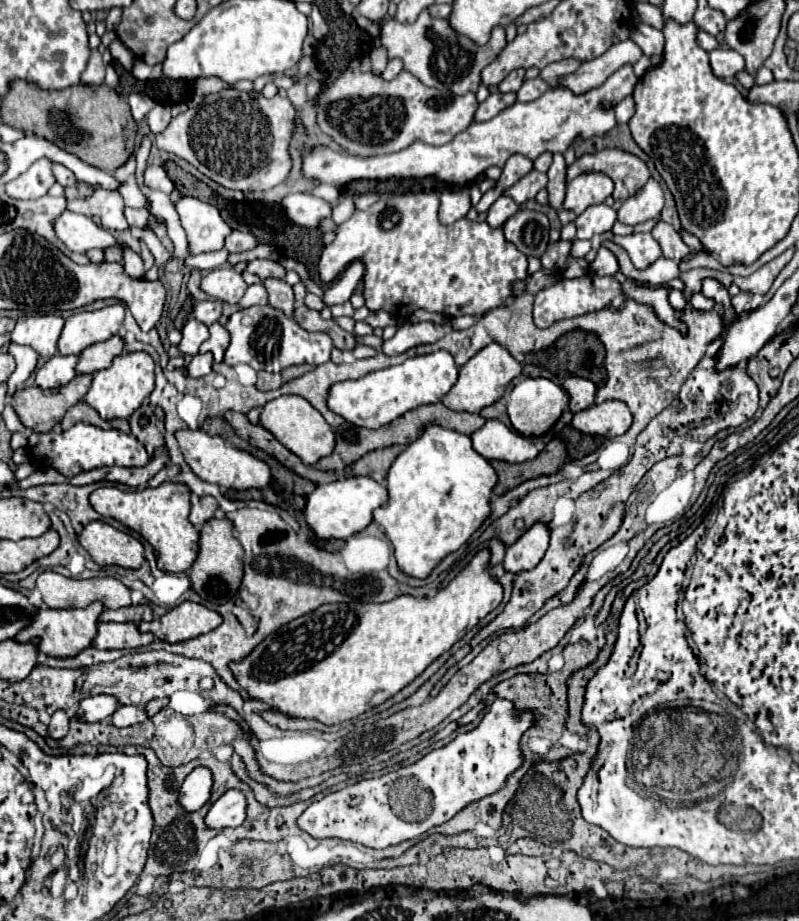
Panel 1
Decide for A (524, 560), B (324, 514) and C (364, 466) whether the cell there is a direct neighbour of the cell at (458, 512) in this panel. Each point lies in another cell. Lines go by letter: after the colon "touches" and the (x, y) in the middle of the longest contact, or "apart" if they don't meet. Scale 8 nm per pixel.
A: apart
B: touches (384, 505)
C: touches (391, 464)

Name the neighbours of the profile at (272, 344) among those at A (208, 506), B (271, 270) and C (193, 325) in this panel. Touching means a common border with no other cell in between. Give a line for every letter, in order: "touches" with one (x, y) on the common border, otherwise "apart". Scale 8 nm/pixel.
A: apart
B: apart
C: apart

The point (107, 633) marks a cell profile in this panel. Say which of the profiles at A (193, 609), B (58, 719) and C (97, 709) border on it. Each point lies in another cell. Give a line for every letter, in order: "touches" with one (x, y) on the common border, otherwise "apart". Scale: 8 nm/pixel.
A: touches (146, 631)
B: apart
C: apart

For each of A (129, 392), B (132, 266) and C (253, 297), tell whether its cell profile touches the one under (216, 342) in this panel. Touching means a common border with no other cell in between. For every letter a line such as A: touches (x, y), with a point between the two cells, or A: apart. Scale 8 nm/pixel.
A: apart
B: apart
C: apart

